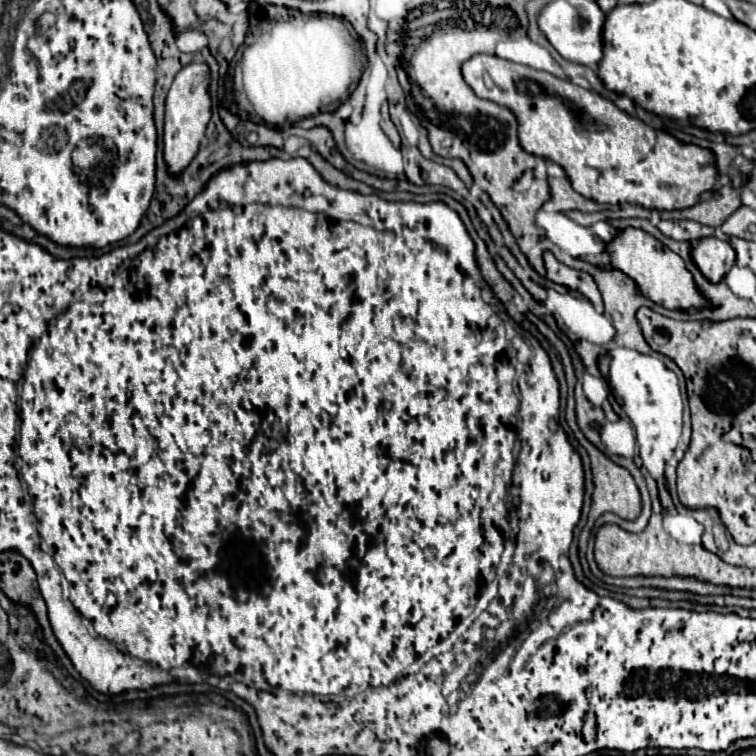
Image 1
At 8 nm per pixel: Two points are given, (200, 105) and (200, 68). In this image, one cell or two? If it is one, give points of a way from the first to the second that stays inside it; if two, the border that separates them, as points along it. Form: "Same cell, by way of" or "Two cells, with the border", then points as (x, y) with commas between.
Same cell, by way of (200, 87)

